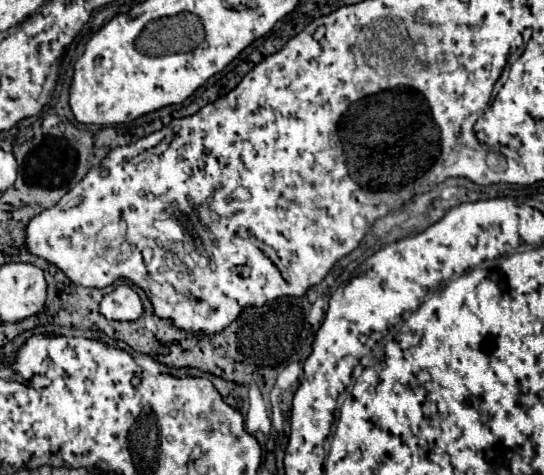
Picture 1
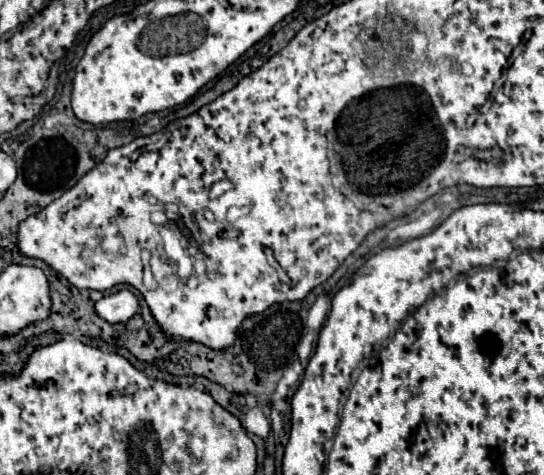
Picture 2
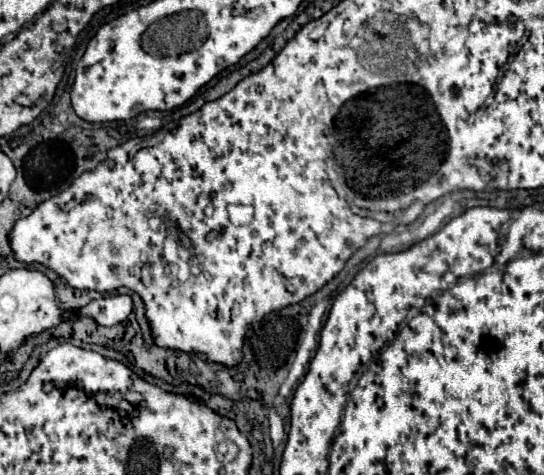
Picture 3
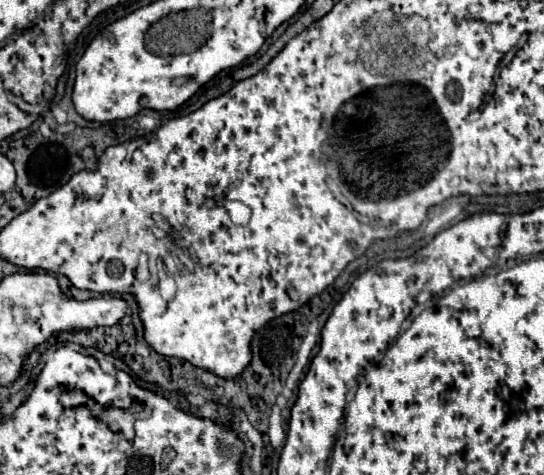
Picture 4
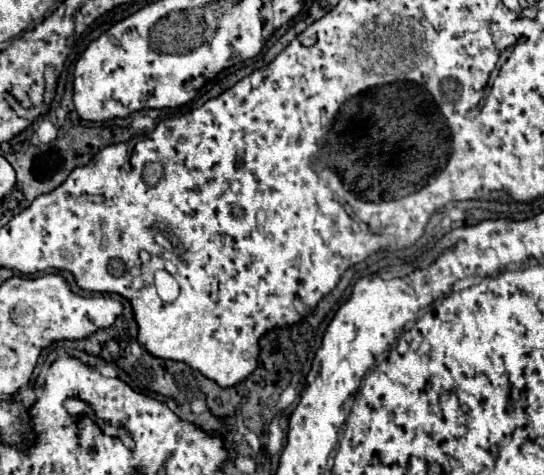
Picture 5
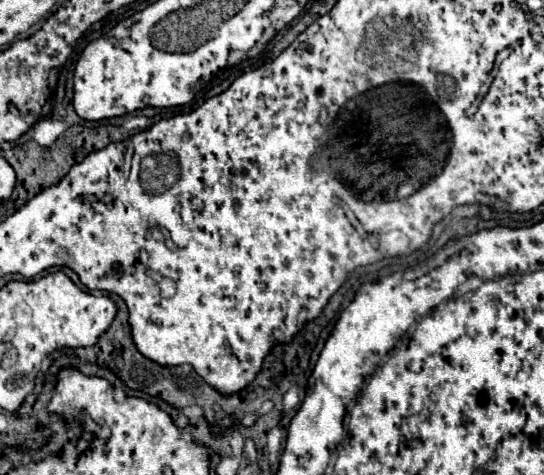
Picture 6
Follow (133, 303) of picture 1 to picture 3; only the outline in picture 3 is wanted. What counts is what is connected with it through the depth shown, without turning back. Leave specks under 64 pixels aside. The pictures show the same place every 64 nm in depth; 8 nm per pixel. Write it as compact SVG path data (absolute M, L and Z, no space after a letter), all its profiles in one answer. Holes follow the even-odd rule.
M126 294L104 296L100 300L92 300L84 308L78 310L78 316L88 316L102 326L114 326L124 322L132 312L132 300Z

